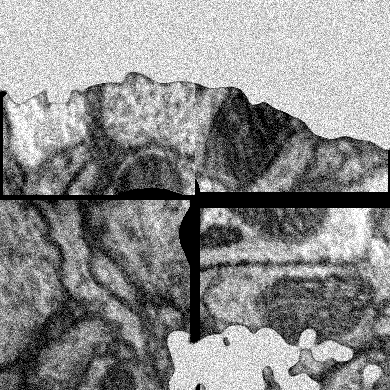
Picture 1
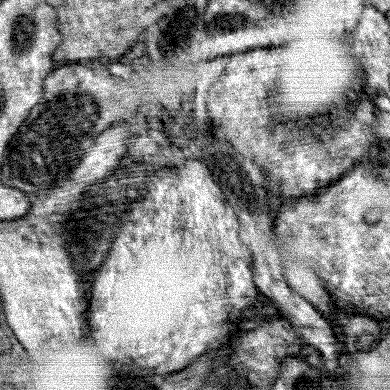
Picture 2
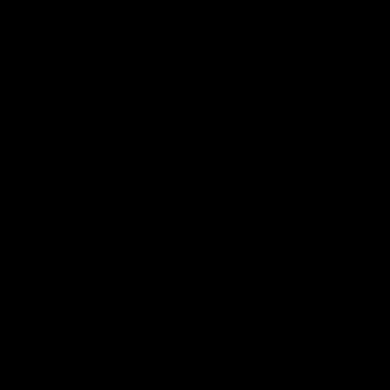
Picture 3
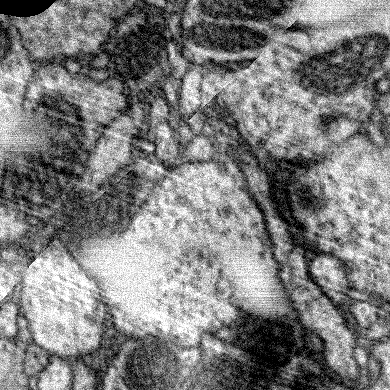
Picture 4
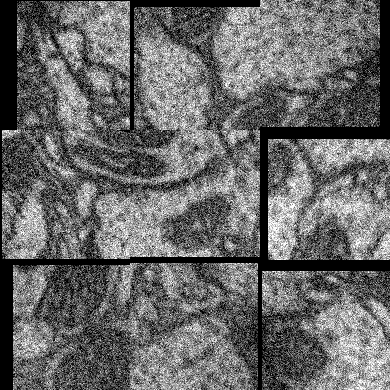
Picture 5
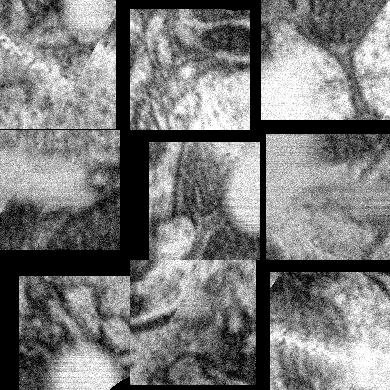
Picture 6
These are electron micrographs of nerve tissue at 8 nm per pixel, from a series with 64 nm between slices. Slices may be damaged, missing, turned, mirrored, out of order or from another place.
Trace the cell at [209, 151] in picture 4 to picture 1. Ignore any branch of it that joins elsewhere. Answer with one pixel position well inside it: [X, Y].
[352, 170]

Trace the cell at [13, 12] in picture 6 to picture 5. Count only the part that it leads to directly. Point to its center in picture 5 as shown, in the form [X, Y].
[168, 279]

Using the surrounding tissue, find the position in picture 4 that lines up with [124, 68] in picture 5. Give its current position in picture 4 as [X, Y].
[389, 293]

